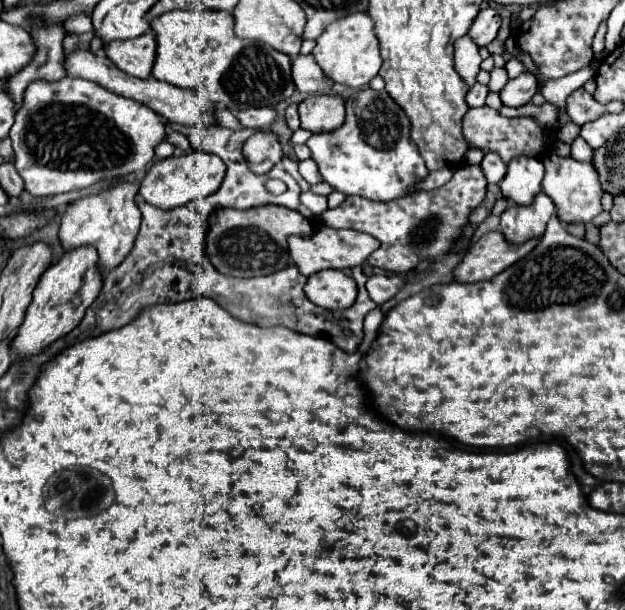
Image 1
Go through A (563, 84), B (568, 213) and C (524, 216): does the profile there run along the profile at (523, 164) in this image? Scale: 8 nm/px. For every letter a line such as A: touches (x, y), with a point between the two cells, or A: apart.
A: apart
B: touches (544, 174)
C: touches (528, 204)

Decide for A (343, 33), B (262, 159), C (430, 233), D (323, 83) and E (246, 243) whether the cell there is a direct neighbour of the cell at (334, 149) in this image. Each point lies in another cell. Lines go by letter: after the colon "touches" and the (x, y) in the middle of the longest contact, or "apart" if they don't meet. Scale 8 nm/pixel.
A: touches (360, 88)
B: apart
C: touches (378, 200)
D: apart
E: apart

